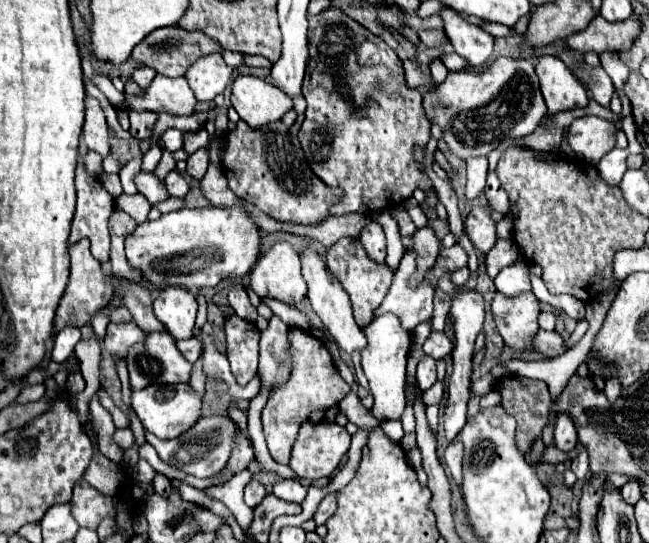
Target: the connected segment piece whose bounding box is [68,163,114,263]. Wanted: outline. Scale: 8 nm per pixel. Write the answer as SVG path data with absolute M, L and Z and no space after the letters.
M78 163L76 169L76 191L78 203L72 219L72 233L68 243L76 243L82 237L92 241L92 255L108 263L110 253L110 235L108 235L108 219L114 211L114 199L102 189L98 179L90 177L84 171L84 165Z

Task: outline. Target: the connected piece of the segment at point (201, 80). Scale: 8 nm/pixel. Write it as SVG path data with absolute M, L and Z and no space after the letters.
M212 53L194 61L184 77L188 79L188 85L198 101L212 101L230 83L232 69L224 63L220 53Z

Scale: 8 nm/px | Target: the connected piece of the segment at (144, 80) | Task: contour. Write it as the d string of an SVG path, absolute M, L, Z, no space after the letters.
M142 65L142 67L138 67L138 69L132 73L132 79L134 79L142 89L148 89L150 83L152 83L152 79L154 79L154 75L156 75L154 69L148 69L146 65Z

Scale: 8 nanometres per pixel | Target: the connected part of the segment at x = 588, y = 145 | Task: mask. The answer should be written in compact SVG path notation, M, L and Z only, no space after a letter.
M584 115L570 125L568 141L578 155L584 155L588 163L596 165L602 155L616 147L616 131L616 123L594 115Z

